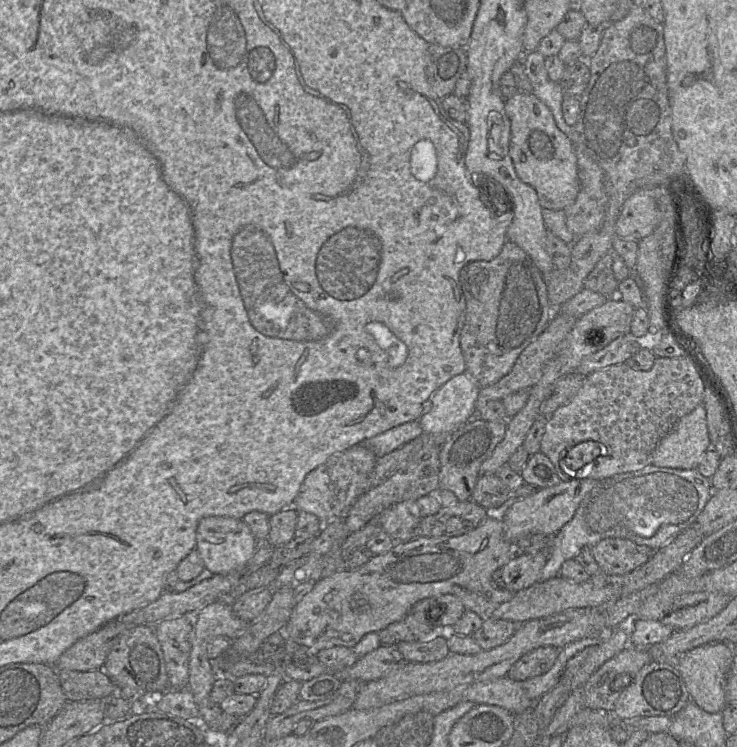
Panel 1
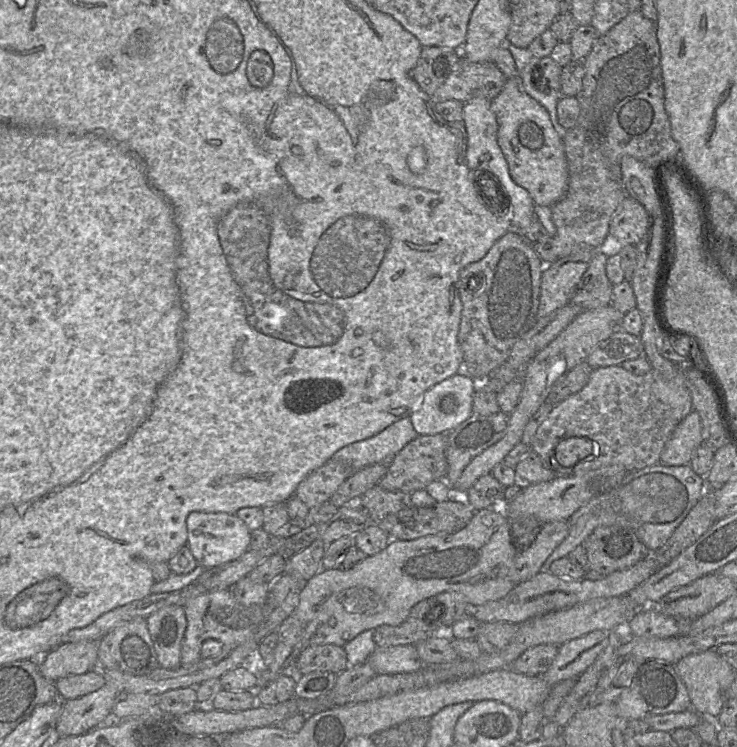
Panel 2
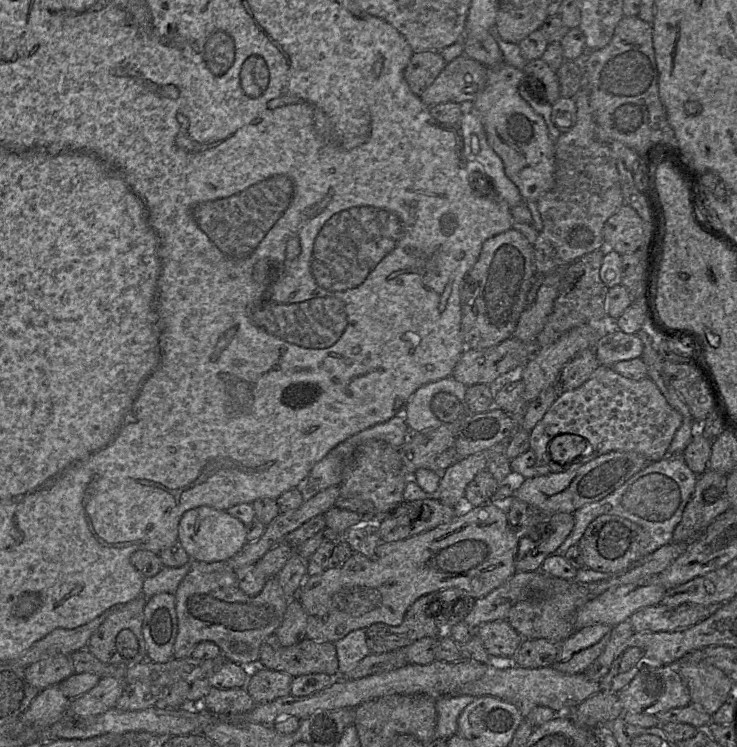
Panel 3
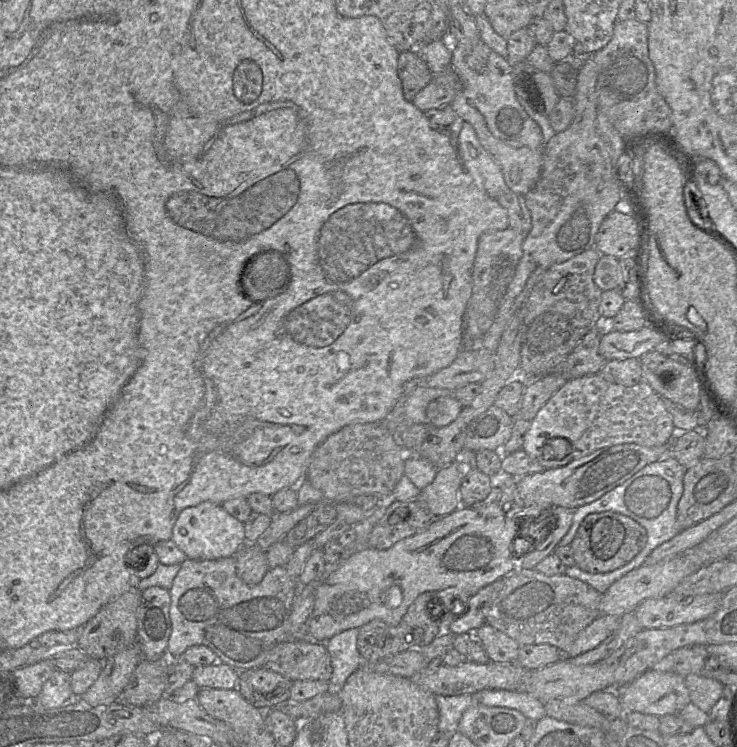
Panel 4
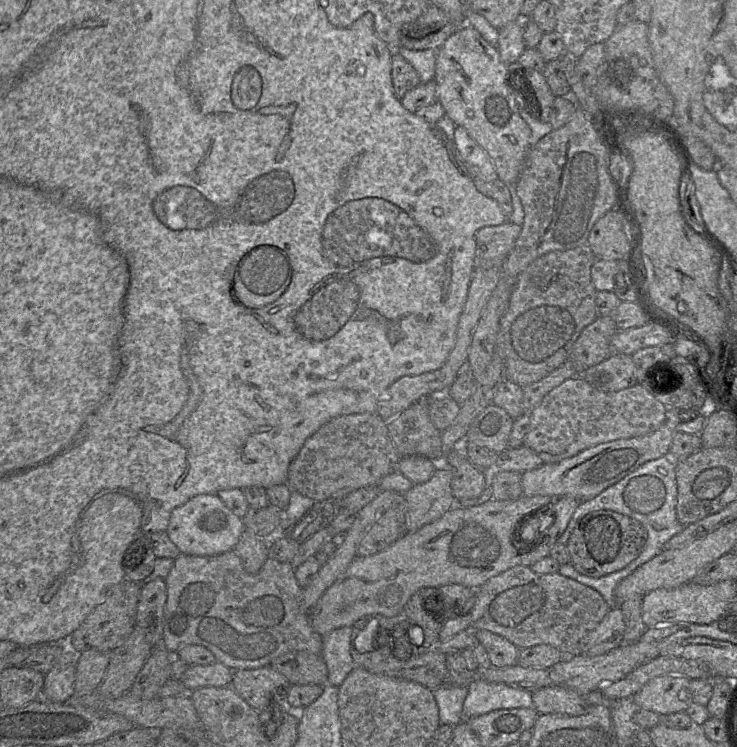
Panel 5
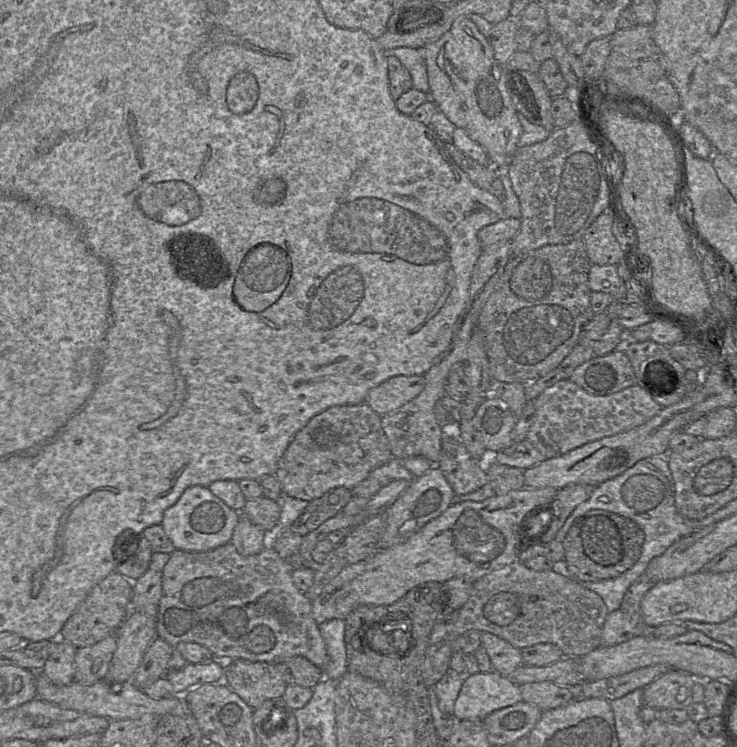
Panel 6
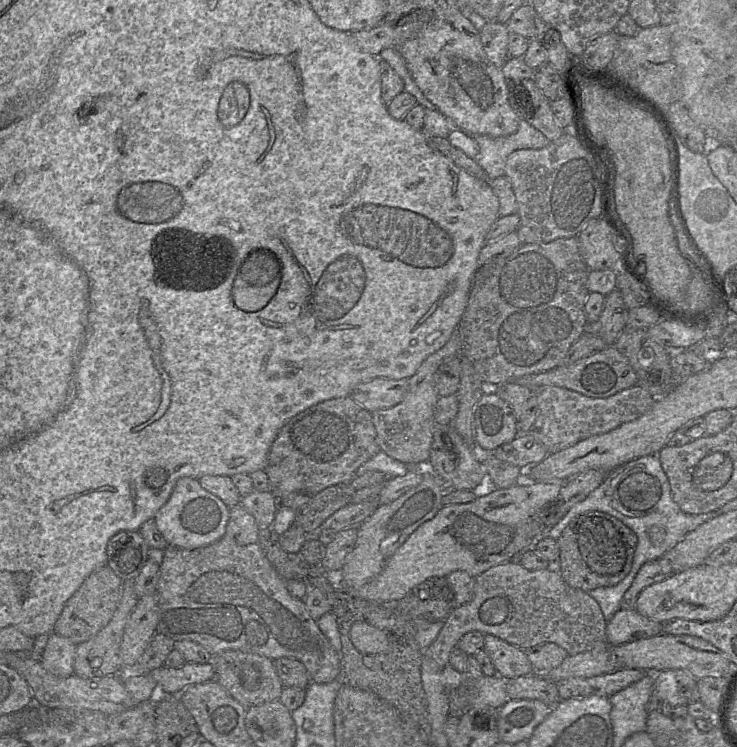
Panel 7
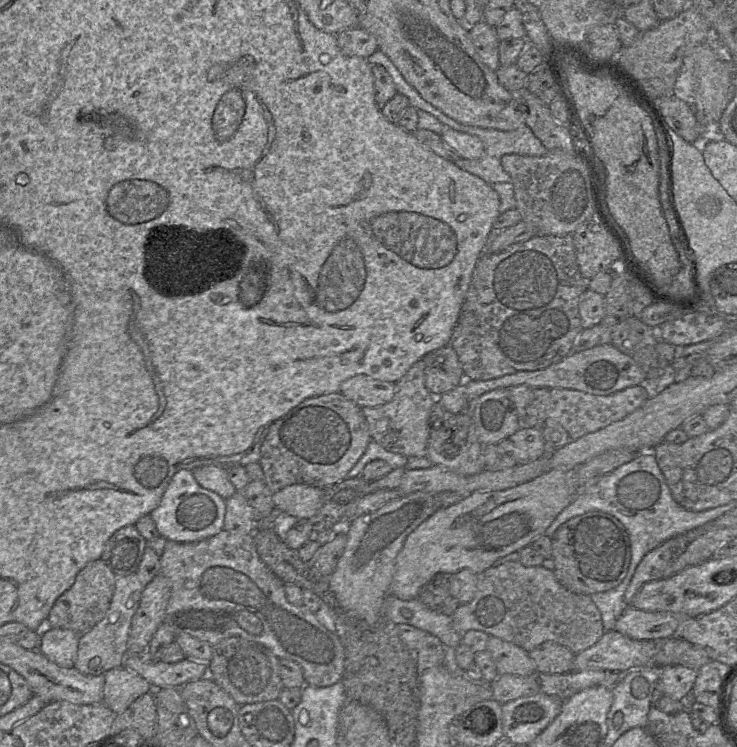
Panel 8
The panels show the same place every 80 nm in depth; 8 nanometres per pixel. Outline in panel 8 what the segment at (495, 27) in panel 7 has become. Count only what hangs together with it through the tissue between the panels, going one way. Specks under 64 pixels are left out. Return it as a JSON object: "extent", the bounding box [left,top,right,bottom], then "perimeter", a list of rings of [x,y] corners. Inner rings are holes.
{"extent":[468,21,501,71],"perimeter":[[[480,21],[470,26],[468,30],[481,61],[491,70],[496,71],[500,67],[499,44],[501,42],[496,28]]]}

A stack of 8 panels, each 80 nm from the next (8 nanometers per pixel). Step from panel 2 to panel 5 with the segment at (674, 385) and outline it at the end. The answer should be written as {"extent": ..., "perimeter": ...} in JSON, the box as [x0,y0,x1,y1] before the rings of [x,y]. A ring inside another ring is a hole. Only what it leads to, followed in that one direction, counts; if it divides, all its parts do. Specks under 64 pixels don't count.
{"extent":[523,376,666,464],"perimeter":[[[574,376],[552,389],[531,412],[530,430],[523,445],[535,451],[542,464],[556,463],[579,452],[601,444],[624,438],[634,438],[658,430],[666,420],[666,406],[659,402],[642,385],[615,392],[603,392],[592,387],[583,377]]]}

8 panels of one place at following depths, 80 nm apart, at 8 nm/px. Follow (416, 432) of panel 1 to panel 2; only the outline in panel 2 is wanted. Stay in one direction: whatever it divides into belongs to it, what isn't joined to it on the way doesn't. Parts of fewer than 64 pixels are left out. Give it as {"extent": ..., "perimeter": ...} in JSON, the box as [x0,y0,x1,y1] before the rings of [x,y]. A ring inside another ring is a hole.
{"extent":[330,418,417,472],"perimeter":[[[402,418],[372,437],[344,446],[330,460],[347,464],[353,472],[372,464],[389,465],[396,453],[417,436],[410,418]]]}

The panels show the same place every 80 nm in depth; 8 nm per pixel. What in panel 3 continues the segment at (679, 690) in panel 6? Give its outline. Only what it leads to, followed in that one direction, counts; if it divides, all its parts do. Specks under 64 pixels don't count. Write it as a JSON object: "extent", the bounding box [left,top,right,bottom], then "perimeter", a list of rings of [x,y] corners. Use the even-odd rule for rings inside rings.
{"extent":[618,665,691,715],"perimeter":[[[647,665],[618,693],[624,712],[655,715],[681,708],[691,703],[689,691],[674,665]]]}

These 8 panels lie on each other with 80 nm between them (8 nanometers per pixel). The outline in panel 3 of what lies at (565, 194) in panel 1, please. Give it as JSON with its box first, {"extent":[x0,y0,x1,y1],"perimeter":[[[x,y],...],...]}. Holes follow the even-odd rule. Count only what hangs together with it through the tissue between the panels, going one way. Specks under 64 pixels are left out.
{"extent":[472,63,555,202],"perimeter":[[[507,63],[488,67],[487,83],[484,90],[472,103],[472,108],[480,116],[490,147],[501,158],[506,176],[517,186],[522,198],[527,202],[536,202],[555,183],[555,142],[550,138],[547,125],[542,116],[538,115],[521,97],[519,86],[523,80],[523,70]]]}

